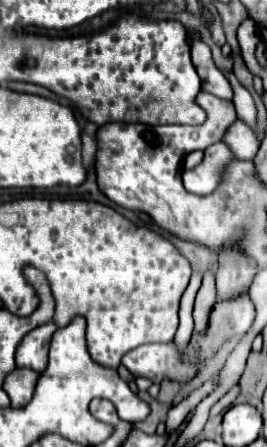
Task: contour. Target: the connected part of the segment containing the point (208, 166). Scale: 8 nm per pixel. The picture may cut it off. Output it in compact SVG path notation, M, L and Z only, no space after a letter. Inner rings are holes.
M217 142L205 150L205 158L199 166L183 172L183 184L191 194L211 194L223 180L223 172L229 162L237 160L225 142Z

